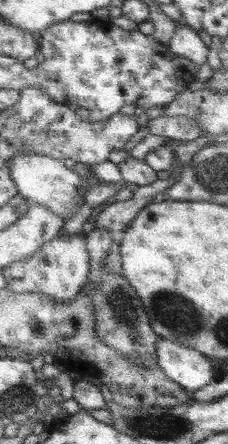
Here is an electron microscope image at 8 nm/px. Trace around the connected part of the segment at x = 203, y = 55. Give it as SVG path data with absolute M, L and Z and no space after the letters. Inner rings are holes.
M187 25L176 28L169 47L175 54L183 55L185 58L191 59L195 64L207 63L209 47L201 40L201 36L196 30Z

